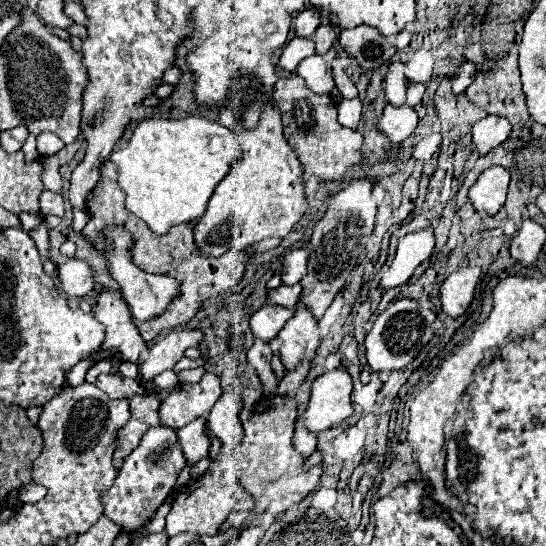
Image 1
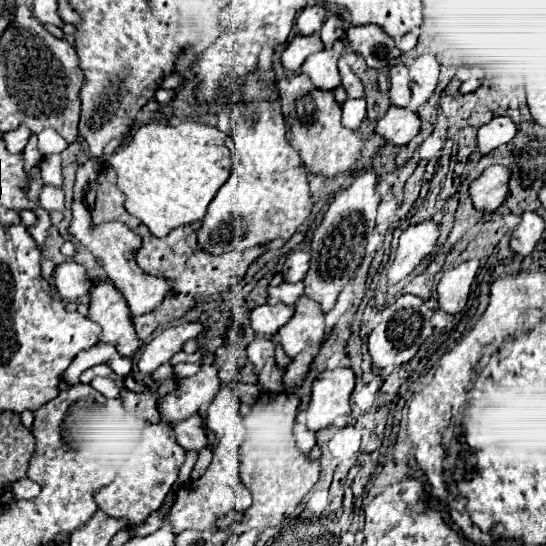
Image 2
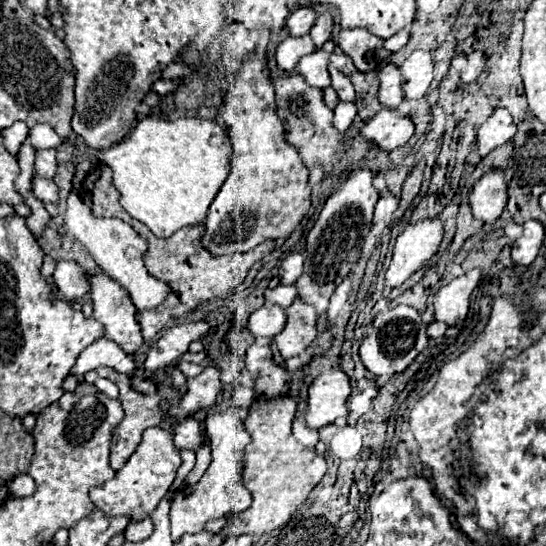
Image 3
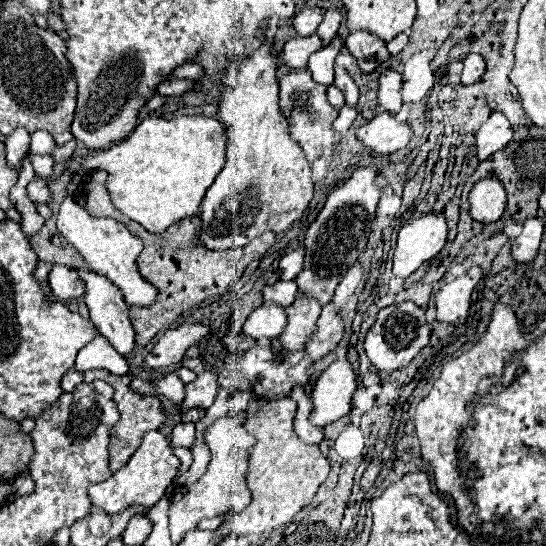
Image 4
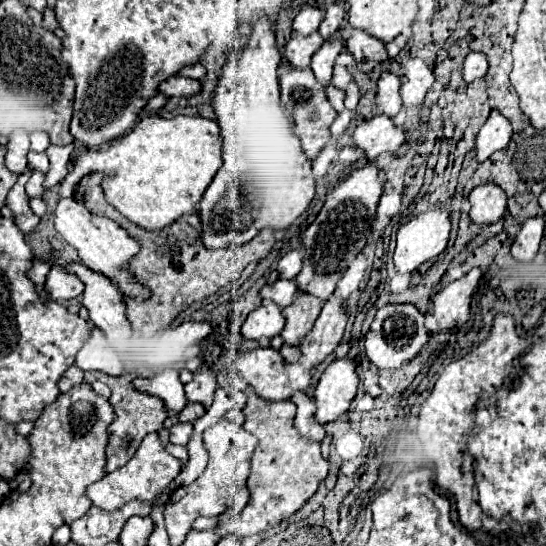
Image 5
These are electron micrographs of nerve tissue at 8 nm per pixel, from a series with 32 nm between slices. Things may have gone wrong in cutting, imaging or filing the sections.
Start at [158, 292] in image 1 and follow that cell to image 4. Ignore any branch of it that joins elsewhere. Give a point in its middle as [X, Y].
[111, 250]

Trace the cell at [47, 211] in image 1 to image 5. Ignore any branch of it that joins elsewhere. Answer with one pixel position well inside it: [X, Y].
[35, 188]

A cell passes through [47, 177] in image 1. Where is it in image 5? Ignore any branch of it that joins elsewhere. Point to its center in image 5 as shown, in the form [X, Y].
[38, 160]

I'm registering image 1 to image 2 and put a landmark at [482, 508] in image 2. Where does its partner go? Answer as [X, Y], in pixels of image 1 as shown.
[484, 510]

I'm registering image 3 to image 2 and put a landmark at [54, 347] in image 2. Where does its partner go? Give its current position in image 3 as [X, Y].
[60, 346]

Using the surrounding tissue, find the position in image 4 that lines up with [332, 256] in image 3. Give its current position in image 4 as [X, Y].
[335, 253]

